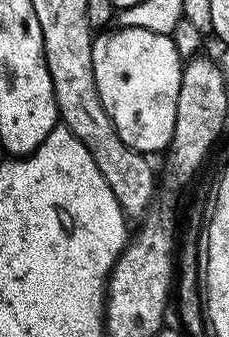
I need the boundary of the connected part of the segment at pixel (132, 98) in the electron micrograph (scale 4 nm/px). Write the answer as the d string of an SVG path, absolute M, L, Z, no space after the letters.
M118 27L116 31L110 31L109 37L105 37L105 34L98 35L93 42L93 73L99 98L103 102L103 110L107 110L119 138L123 138L127 146L146 154L164 153L173 141L183 59L181 60L176 46L173 45L172 35L164 36L138 28Z

